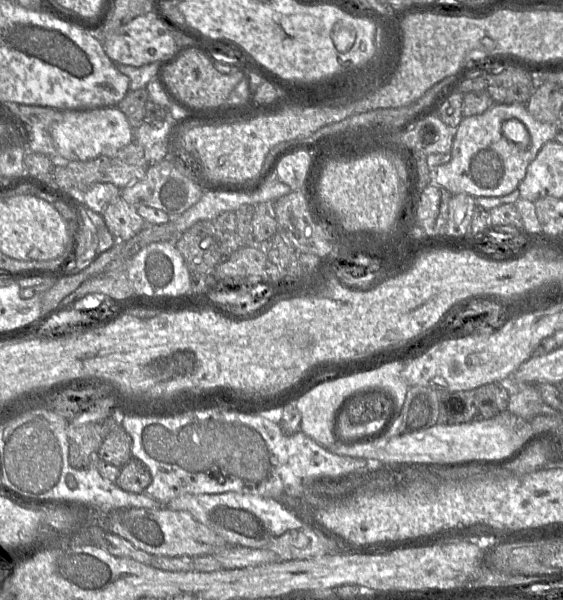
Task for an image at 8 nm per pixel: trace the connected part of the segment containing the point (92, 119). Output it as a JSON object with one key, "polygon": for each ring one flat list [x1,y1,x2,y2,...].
{"polygon":[[118,106,94,110,62,111,60,120,51,128,51,137,62,162,94,160,107,151,118,151,134,140,134,130]]}

